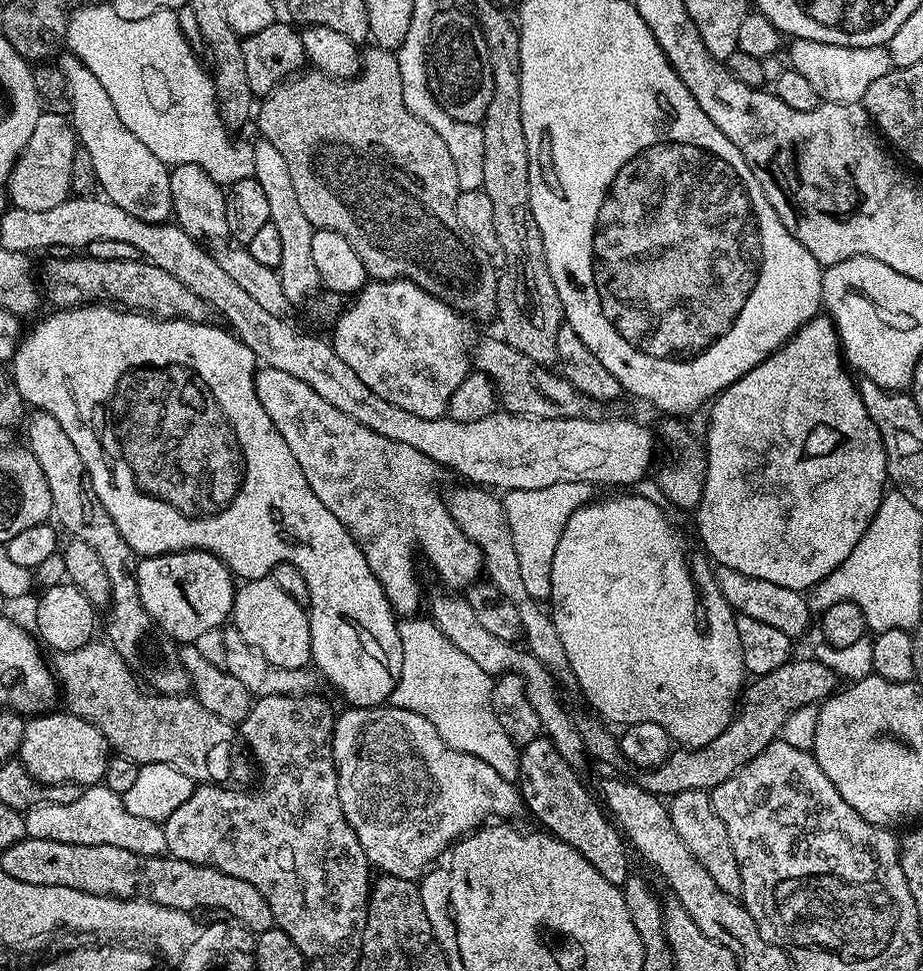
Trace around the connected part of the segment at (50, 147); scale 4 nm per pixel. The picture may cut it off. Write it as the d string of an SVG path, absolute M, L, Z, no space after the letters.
M41 111L38 122L34 122L34 134L20 151L12 175L8 177L8 199L11 207L22 210L50 210L50 206L58 206L58 202L69 199L71 193L71 166L78 147L76 132L68 116L59 116L53 112Z

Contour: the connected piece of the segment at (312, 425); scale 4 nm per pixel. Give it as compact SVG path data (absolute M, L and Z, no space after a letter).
M261 367L255 377L256 393L258 402L262 402L262 410L266 410L266 414L270 414L270 422L274 422L278 434L282 434L282 438L286 438L286 446L290 446L290 454L294 454L294 458L298 458L298 466L302 466L302 474L306 474L306 482L310 482L310 490L314 490L314 494L318 494L318 502L322 502L322 506L326 506L326 510L330 510L330 514L334 514L334 518L338 518L338 522L342 522L342 526L346 526L346 530L362 550L374 578L378 578L378 582L386 594L388 605L392 607L392 611L396 613L397 617L412 618L419 613L416 611L420 608L420 584L416 581L416 564L412 561L416 548L420 548L421 554L432 563L433 570L440 575L441 582L448 587L445 589L467 590L469 586L481 579L484 572L484 555L481 554L480 547L474 541L469 540L468 535L454 522L445 497L436 493L436 483L439 482L442 472L435 461L428 458L426 454L414 450L414 446L408 446L406 442L384 438L382 434L376 434L366 426L354 422L354 418L350 418L350 414L344 414L342 410L338 410L338 406L332 406L330 402L326 402L326 398L322 398L322 394L316 394L310 386L306 386L306 382L302 382L302 378L296 378L294 374Z

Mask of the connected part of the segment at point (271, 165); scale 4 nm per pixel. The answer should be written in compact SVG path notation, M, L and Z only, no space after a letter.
M263 138L254 144L254 170L252 176L262 186L270 205L270 222L278 226L278 239L282 241L282 262L279 266L280 285L286 290L289 305L296 305L298 300L304 300L311 292L319 293L322 285L318 278L318 269L314 266L314 257L310 255L310 238L314 231L310 218L302 211L294 190L294 182L290 179L290 170L282 159L282 154L274 150L274 146Z

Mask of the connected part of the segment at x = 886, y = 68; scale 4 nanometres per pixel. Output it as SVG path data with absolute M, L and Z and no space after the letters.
M793 39L788 48L787 63L790 68L802 74L812 86L821 101L830 104L859 104L863 101L870 82L891 72L894 65L887 47L847 48L826 42Z

